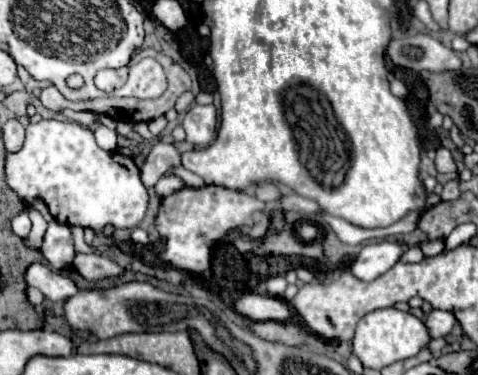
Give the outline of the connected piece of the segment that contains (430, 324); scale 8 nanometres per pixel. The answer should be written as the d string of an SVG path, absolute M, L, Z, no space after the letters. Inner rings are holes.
M433 310L425 320L431 338L445 338L451 332L453 324L455 324L455 316L445 310Z

